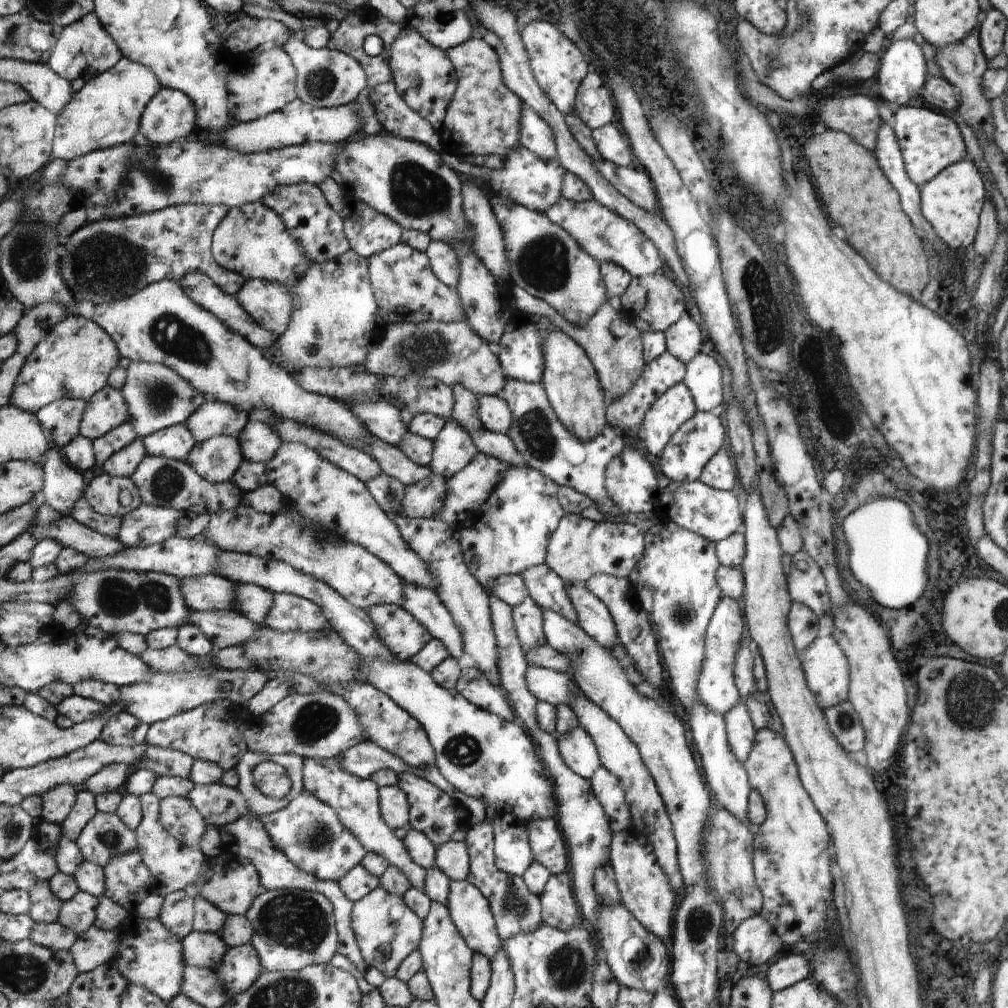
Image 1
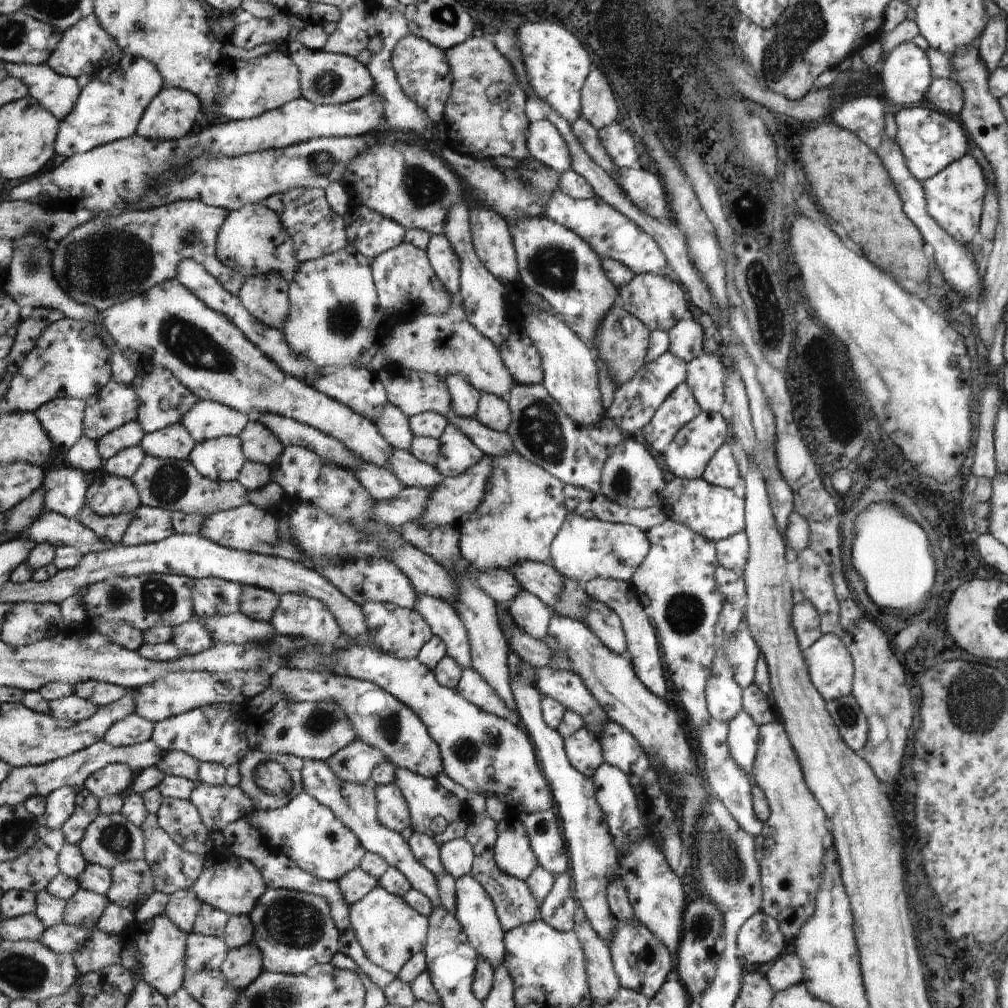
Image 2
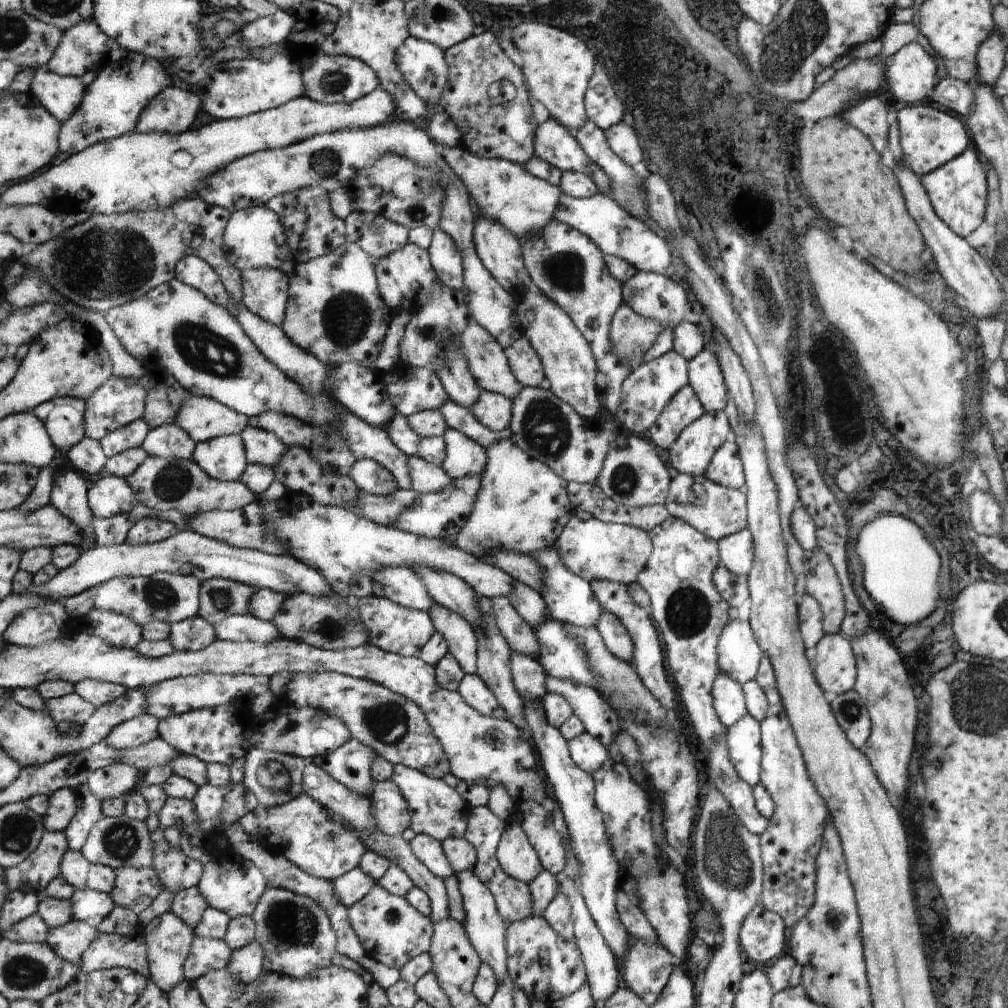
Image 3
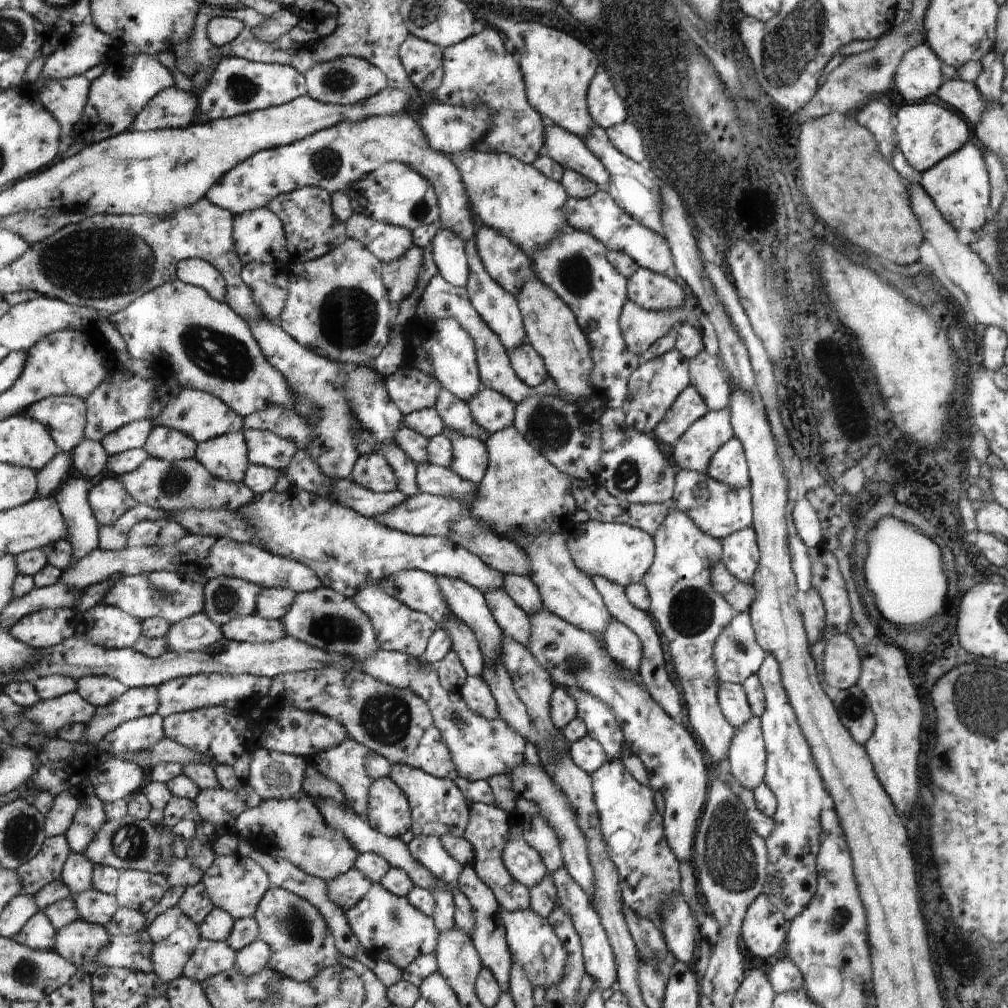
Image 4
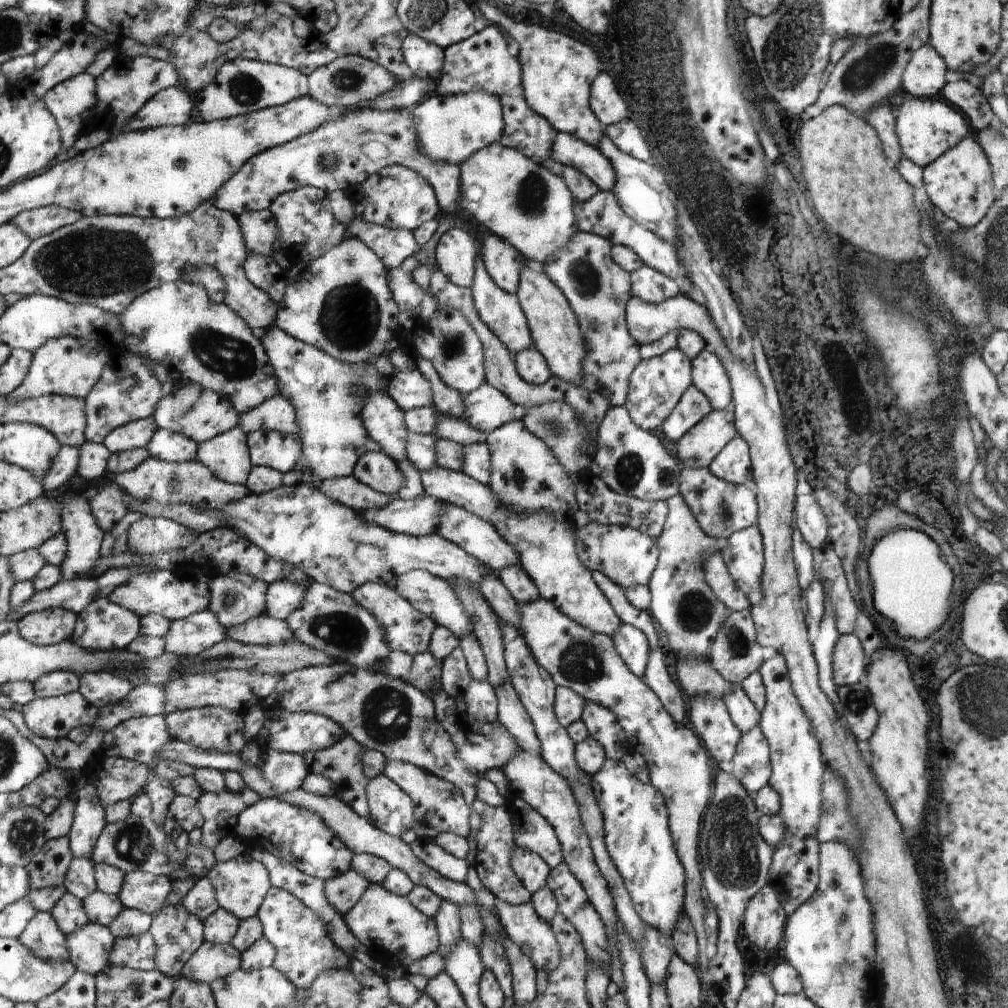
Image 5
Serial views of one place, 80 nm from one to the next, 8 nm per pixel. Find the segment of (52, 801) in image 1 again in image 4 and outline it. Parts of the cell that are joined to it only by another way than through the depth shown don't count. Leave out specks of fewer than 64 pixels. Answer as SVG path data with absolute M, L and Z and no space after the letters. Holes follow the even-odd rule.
M70 791L55 795L53 807L45 814L47 836L64 835L70 828L78 807L78 799Z

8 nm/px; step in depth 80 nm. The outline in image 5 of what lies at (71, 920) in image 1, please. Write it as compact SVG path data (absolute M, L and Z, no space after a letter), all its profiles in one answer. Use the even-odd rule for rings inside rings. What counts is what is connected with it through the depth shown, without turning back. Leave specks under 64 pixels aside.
M97 888L81 901L89 922L105 927L108 927L124 908L118 895L109 895Z

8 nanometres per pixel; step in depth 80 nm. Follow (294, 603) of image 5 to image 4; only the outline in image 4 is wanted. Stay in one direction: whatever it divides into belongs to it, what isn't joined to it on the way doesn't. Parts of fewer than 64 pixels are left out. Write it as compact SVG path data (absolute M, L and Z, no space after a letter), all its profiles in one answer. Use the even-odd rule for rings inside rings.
M262 587L257 596L256 614L266 619L281 620L297 594L288 589Z

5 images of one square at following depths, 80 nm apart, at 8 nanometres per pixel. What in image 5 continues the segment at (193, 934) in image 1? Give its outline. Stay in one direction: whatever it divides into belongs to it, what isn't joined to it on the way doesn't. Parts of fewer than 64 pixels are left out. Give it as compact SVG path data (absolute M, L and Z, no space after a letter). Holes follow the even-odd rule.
M205 941L184 966L183 975L188 980L210 984L241 968L239 949L232 944Z

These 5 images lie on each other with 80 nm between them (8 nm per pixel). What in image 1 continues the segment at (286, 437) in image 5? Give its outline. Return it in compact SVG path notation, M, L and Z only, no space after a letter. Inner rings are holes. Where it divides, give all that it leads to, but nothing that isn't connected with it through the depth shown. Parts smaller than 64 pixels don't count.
M254 420L246 423L238 440L244 450L244 459L264 464L276 454L282 441L270 424Z

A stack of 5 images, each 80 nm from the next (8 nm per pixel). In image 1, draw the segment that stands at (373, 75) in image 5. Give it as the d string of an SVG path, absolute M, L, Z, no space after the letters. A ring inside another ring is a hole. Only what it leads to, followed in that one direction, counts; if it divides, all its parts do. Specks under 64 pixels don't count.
M296 34L282 45L297 71L297 98L315 107L339 107L352 103L368 86L368 75L362 64L347 53L330 50L328 47L314 49L304 43Z

